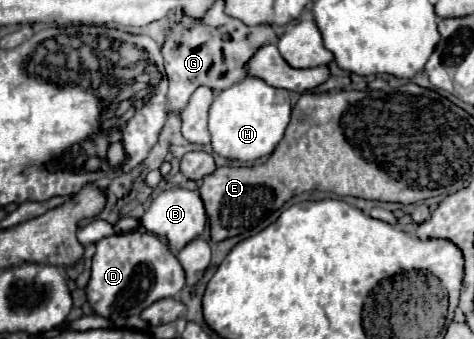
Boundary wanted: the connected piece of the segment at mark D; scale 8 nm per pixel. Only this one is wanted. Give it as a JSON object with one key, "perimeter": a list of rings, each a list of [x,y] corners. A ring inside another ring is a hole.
{"perimeter":[[[150,232],[110,234],[96,242],[96,254],[92,256],[90,282],[86,286],[86,298],[94,314],[116,320],[138,316],[146,306],[162,298],[174,298],[184,288],[184,272],[176,256],[170,254],[166,244]]]}

